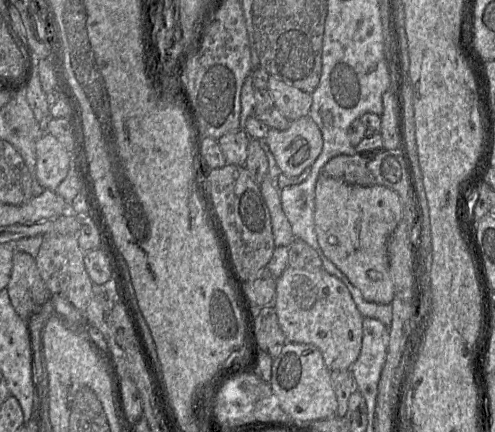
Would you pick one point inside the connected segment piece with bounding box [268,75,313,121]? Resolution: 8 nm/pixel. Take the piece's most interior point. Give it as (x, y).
(292, 103)

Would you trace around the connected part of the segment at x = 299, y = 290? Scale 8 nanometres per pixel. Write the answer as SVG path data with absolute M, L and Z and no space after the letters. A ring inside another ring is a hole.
M288 266L276 279L274 308L278 324L287 342L312 344L317 347L330 371L350 370L359 357L363 338L363 316L358 311L346 285L326 272L323 267L317 270L306 270Z

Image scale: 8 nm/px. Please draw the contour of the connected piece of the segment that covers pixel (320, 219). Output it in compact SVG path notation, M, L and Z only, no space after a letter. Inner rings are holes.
M319 175L315 186L314 229L324 255L368 302L391 304L395 289L387 241L402 218L399 195L385 186L357 186Z

